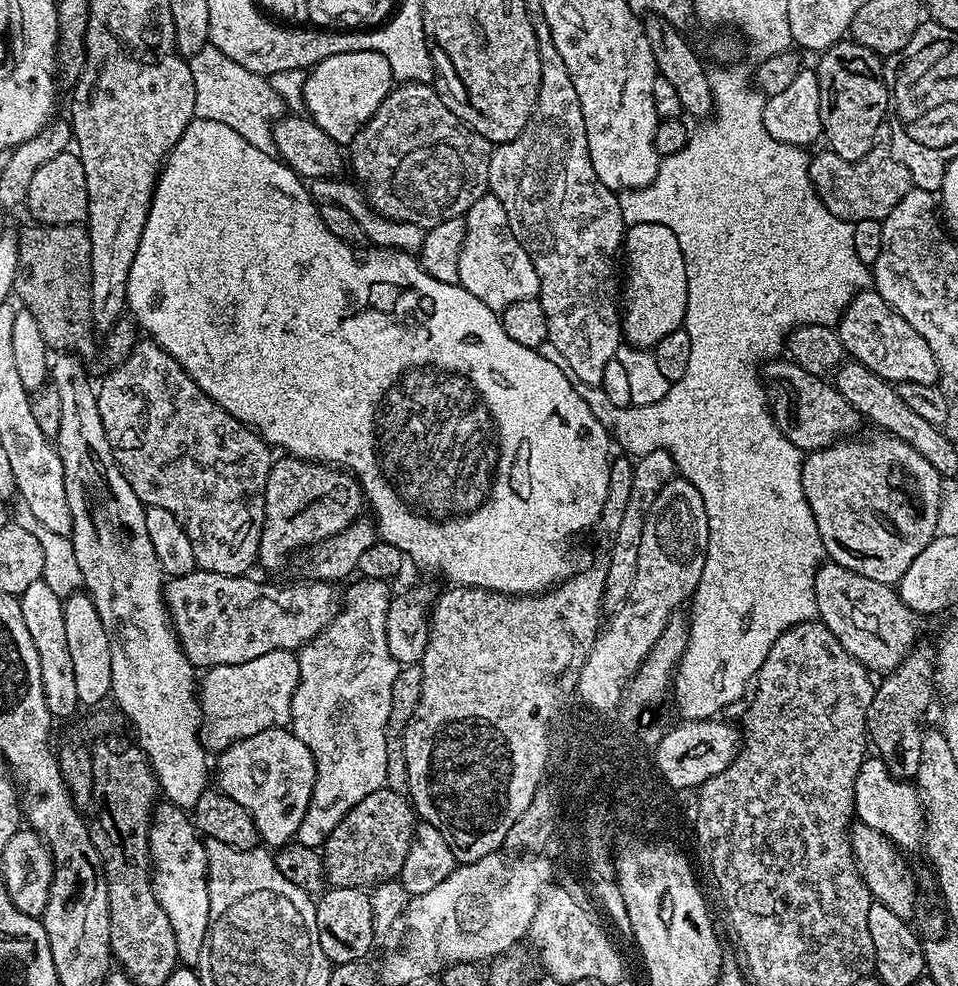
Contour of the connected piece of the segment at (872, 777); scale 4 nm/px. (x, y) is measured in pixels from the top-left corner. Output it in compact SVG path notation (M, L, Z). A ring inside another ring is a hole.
M865 759L864 765L868 767L868 772L860 772L860 777L856 779L855 815L858 820L888 837L897 849L916 847L919 849L924 839L926 823L919 791L911 783L890 776L887 768L881 765L879 759Z

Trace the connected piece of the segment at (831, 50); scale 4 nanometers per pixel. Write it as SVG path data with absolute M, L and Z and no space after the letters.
M845 38L819 53L818 60L820 65L815 65L814 71L820 91L823 139L828 139L827 147L838 158L861 160L876 145L878 126L885 123L890 112L890 88L880 69L881 57Z

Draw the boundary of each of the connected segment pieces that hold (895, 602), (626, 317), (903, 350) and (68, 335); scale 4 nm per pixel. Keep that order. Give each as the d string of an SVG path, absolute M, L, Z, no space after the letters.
M824 562L816 569L814 598L820 623L831 630L834 638L838 638L869 673L894 671L917 643L921 617L900 601L899 591L891 584L874 582L874 578L862 578L862 574L854 574L854 570Z
M658 222L631 225L624 233L622 272L623 339L634 348L655 349L666 334L674 334L674 330L681 328L686 314L686 262L682 258L682 246L678 246L678 238L674 238L674 230Z
M875 290L857 292L840 315L838 331L845 353L855 363L874 370L874 374L884 380L898 385L906 382L936 384L941 379L942 373L934 358L934 350L930 350L926 338L922 338L922 334L918 334L918 330L914 330L914 326L899 316Z
M37 223L24 233L19 233L17 246L17 272L12 287L15 299L20 299L23 311L38 322L45 345L53 353L65 350L80 350L88 344L88 335L94 332L91 316L91 278L88 274L90 242L87 231L79 223L68 225L46 225Z

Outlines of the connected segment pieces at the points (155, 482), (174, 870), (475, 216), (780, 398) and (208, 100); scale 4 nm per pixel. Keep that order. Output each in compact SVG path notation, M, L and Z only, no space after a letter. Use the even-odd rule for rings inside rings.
M147 338L137 342L133 346L131 354L115 365L111 371L112 376L105 378L104 385L99 385L96 401L98 410L102 414L102 426L106 430L110 450L118 462L130 490L134 490L134 494L138 494L138 498L145 506L170 510L170 514L174 514L174 518L178 518L182 530L186 530L186 538L190 538L190 546L194 546L194 558L199 571L210 574L226 574L227 576L245 575L249 571L248 567L251 564L255 565L260 555L260 535L264 525L264 507L266 506L266 482L270 478L270 470L274 463L273 449L265 444L257 432L253 432L245 424L238 422L238 418L234 418L226 410L222 410L222 406L218 406L218 402L214 402L208 397L193 382L190 374L186 374L186 370L182 370L182 366L177 360L170 358L170 354L166 354L166 350L162 350Z
M167 802L157 803L152 814L152 826L148 830L150 858L152 859L152 889L170 920L174 930L174 942L178 946L178 961L184 966L196 966L200 963L200 952L204 949L204 935L208 933L210 918L210 894L208 893L208 855L196 825L189 813L183 808Z
M486 194L465 212L466 242L462 242L462 258L458 258L460 285L474 298L482 298L486 306L503 310L514 306L514 302L534 300L540 295L538 270L530 262L530 254L518 242L514 230L510 230L510 218L506 218L506 206L498 198Z
M777 358L762 368L762 383L768 393L768 407L778 430L805 453L828 448L851 437L862 425L862 417L827 379L802 370L787 358Z
M207 44L196 55L189 57L191 77L194 79L195 117L200 120L218 121L242 135L246 142L263 153L274 154L272 125L283 116L285 108L279 92L265 76L246 70L232 58Z

